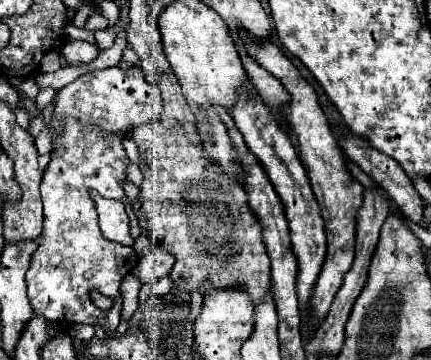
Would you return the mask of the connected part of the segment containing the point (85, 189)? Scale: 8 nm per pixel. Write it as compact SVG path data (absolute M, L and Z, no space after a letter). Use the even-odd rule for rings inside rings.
M113 66L87 72L71 82L69 88L61 88L55 94L51 120L61 122L61 132L49 126L53 152L41 182L45 220L39 248L33 254L25 278L31 306L39 310L43 318L61 322L61 326L65 326L65 322L83 322L93 326L101 324L105 330L117 328L121 320L119 284L123 276L137 266L137 256L133 258L133 248L111 242L101 234L91 192L127 204L127 194L123 190L129 168L129 158L123 148L125 134L141 124L153 122L161 112L161 92L147 84L139 66L129 70ZM89 290L97 290L111 298L113 306L109 310L99 310L89 298Z

